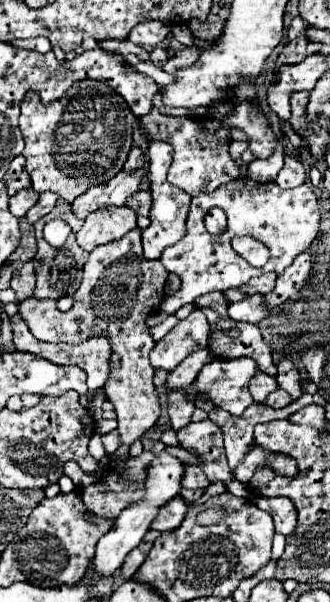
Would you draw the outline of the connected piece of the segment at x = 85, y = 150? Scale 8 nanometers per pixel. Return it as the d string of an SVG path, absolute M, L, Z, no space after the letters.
M83 80L51 104L41 104L35 92L27 92L21 102L19 128L25 138L23 156L35 192L55 192L73 204L89 186L103 184L121 172L133 138L133 112L125 100L107 84Z

